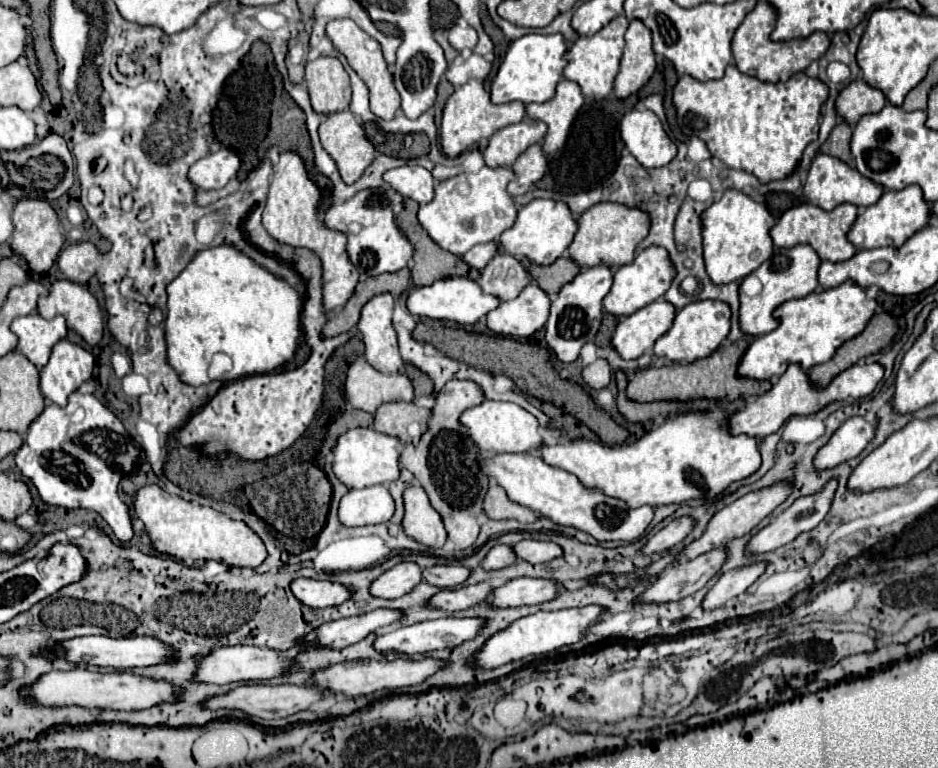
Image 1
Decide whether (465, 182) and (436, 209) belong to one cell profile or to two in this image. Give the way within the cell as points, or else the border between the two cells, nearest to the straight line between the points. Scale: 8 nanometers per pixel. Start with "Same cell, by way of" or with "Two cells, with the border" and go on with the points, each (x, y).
Same cell, by way of (442, 191)

